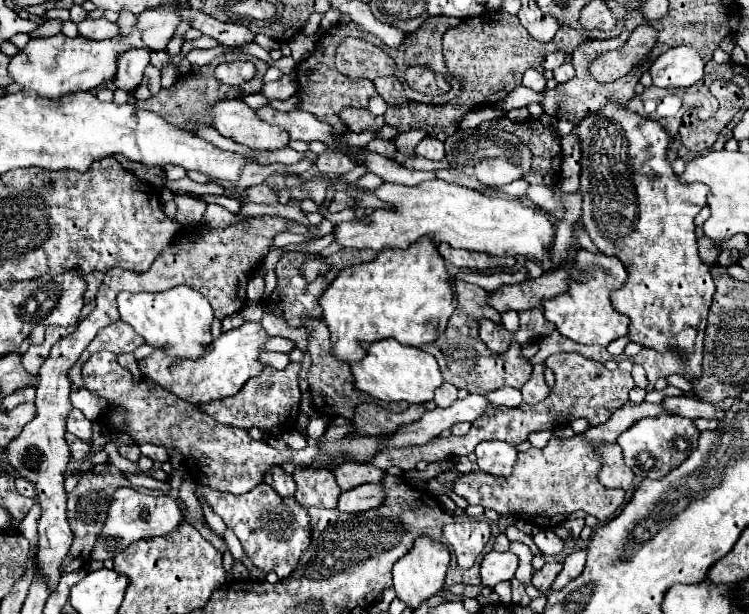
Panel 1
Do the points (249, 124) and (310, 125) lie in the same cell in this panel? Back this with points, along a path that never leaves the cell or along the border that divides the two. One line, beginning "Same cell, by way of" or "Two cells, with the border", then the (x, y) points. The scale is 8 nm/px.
Two cells, with the border (256, 110), (256, 116), (260, 120), (269, 125), (282, 127), (290, 134), (290, 140)

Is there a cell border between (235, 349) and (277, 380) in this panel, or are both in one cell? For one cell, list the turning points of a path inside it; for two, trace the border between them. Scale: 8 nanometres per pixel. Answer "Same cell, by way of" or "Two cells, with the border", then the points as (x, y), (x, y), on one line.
Two cells, with the border (194, 404), (215, 402), (216, 400), (236, 395), (248, 380), (260, 375), (268, 366)

